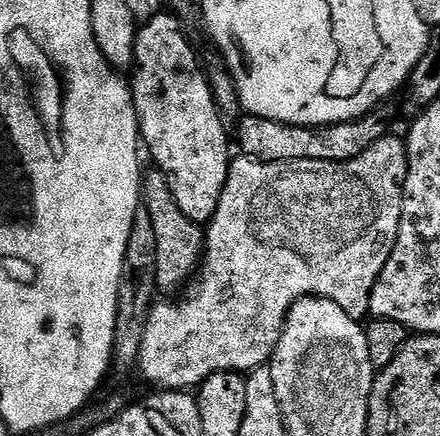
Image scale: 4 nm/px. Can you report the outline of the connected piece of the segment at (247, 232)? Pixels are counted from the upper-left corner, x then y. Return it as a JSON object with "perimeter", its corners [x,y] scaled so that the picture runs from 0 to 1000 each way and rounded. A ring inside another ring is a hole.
{"perimeter":[[[884,305],[873,312],[868,323],[859,323],[850,333],[841,333],[841,342],[832,342],[832,351],[823,351],[811,365],[798,365],[784,374],[743,374],[741,369],[668,369],[666,374],[589,374],[575,365],[557,365],[552,360],[536,360],[518,376],[518,404],[514,406],[514,424],[505,433],[505,452],[495,461],[495,475],[486,489],[486,498],[468,516],[468,546],[464,550],[459,576],[459,610],[450,622],[450,642],[455,651],[448,658],[430,656],[427,670],[418,677],[418,688],[411,695],[364,695],[357,693],[345,706],[341,727],[332,736],[332,764],[323,764],[323,800],[318,803],[318,839],[314,844],[316,858],[327,858],[327,869],[336,878],[348,878],[348,890],[370,892],[377,897],[416,897],[425,899],[430,892],[452,890],[457,878],[477,867],[486,856],[505,856],[507,851],[543,851],[548,856],[570,856],[586,842],[602,839],[616,826],[623,800],[632,791],[632,773],[641,764],[645,752],[645,739],[655,725],[657,709],[680,690],[680,686],[695,686],[702,681],[716,681],[720,686],[755,686],[759,700],[768,700],[798,732],[811,736],[825,734],[836,722],[836,700],[841,686],[841,672],[850,663],[850,654],[859,644],[859,635],[868,626],[868,617],[877,608],[877,599],[886,599],[886,580],[895,571],[895,553],[905,553],[905,525],[909,523],[909,463],[918,456],[918,408],[927,394],[927,339],[916,317],[898,319],[898,307]],[[536,502],[545,502],[548,539],[545,548],[555,560],[543,567],[536,560]]]}

